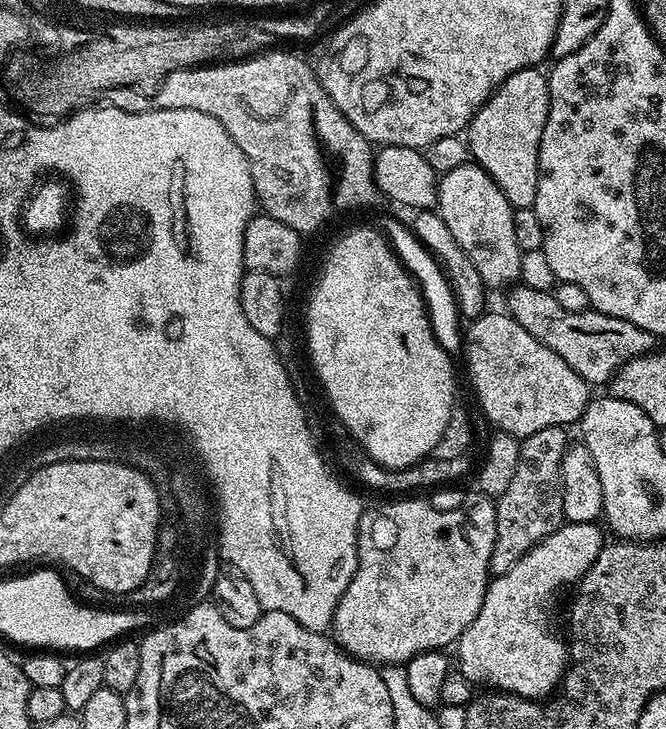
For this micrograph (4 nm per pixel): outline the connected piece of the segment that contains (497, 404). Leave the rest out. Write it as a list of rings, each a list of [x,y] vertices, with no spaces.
[[[485,311],[466,328],[468,372],[481,410],[499,431],[517,438],[538,434],[538,430],[575,425],[588,409],[590,385],[574,374],[554,350],[522,330],[511,314],[501,312]]]

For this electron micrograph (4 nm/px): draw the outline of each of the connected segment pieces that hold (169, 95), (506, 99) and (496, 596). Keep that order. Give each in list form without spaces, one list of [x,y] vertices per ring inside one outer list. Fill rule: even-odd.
[[[269,50],[249,60],[230,64],[210,64],[174,70],[155,85],[152,108],[198,110],[210,114],[222,131],[234,138],[252,171],[252,191],[265,213],[294,231],[307,234],[320,228],[335,212],[364,208],[378,200],[376,176],[372,173],[374,148],[367,138],[345,118],[324,93],[317,73],[292,52]]]
[[[515,72],[514,78],[506,78],[506,82],[496,87],[492,97],[472,115],[472,121],[467,126],[466,137],[468,136],[468,148],[472,151],[471,159],[479,164],[486,174],[490,174],[490,178],[499,186],[502,194],[506,194],[513,209],[530,208],[536,203],[540,181],[540,143],[542,130],[546,130],[547,117],[542,116],[540,120],[536,116],[536,92],[524,92],[516,80]]]
[[[567,522],[553,530],[549,536],[542,538],[522,558],[501,576],[492,576],[488,581],[488,589],[484,595],[482,606],[470,622],[470,626],[460,636],[460,664],[458,671],[466,674],[466,678],[474,686],[488,684],[489,689],[502,692],[514,692],[517,696],[543,701],[557,691],[568,671],[568,645],[563,639],[556,637],[552,629],[552,620],[548,617],[548,603],[556,596],[559,588],[575,585],[590,570],[590,566],[598,558],[598,554],[605,546],[606,536],[596,529],[595,523],[569,524]]]

